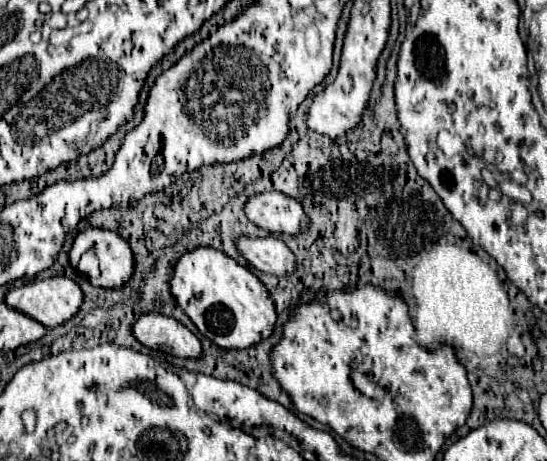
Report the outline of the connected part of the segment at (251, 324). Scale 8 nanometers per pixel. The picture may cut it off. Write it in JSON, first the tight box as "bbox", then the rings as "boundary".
{"bbox":[171,247,277,349],"boundary":[[[211,247],[185,253],[173,267],[171,291],[197,329],[225,349],[247,349],[273,333],[277,311],[267,287],[247,267]]]}

